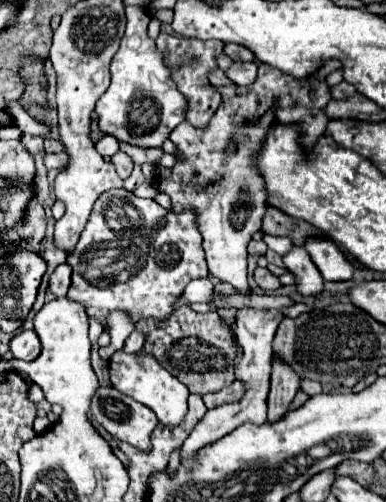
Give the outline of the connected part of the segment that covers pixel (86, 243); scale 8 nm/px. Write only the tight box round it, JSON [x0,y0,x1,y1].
[66,188,210,332]

